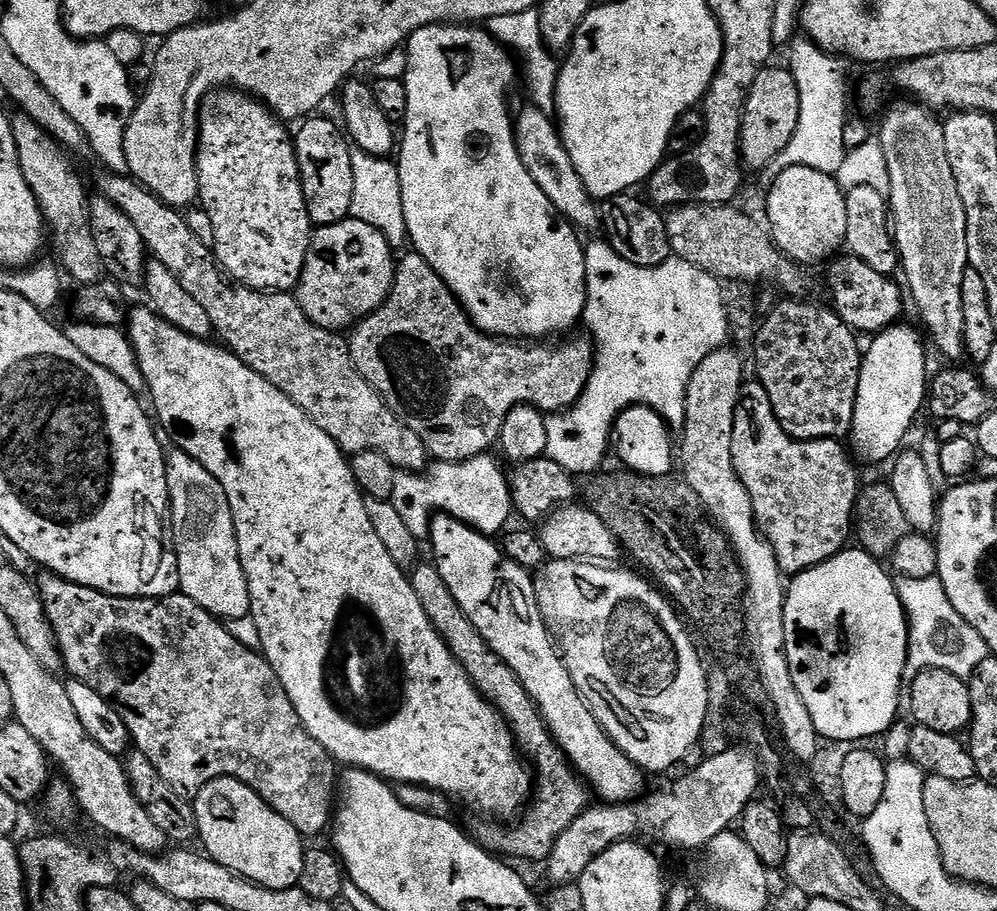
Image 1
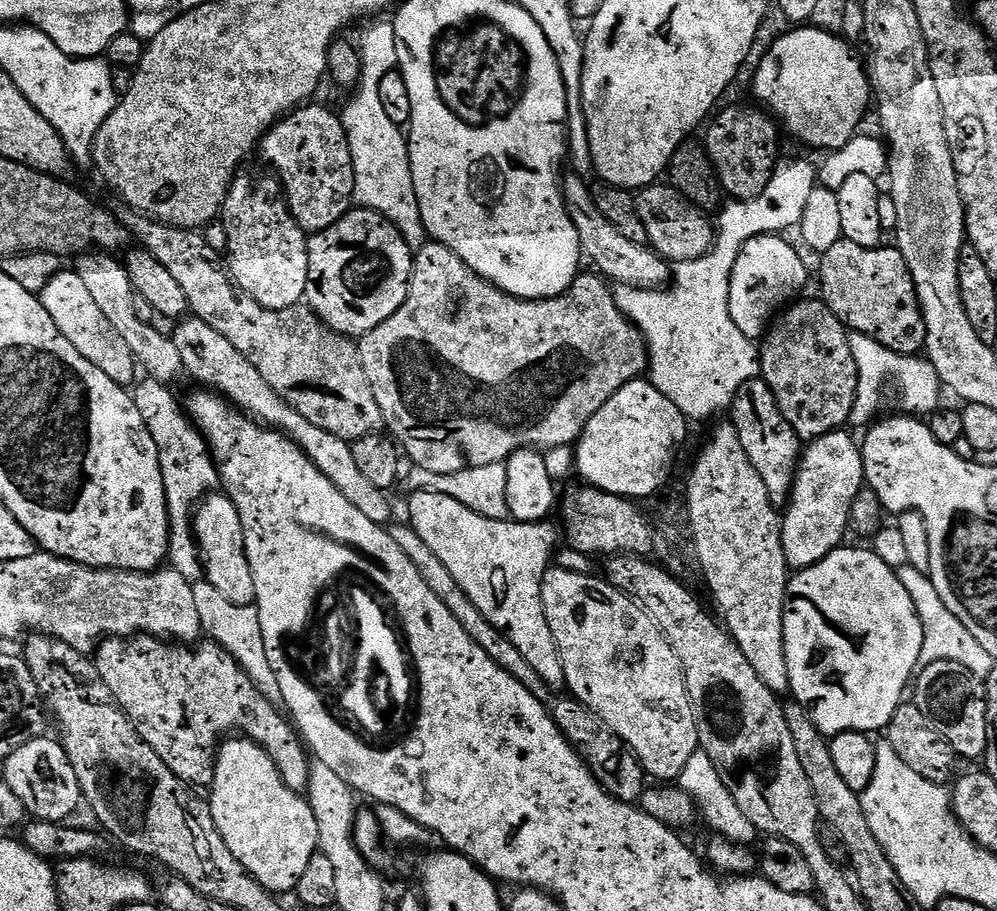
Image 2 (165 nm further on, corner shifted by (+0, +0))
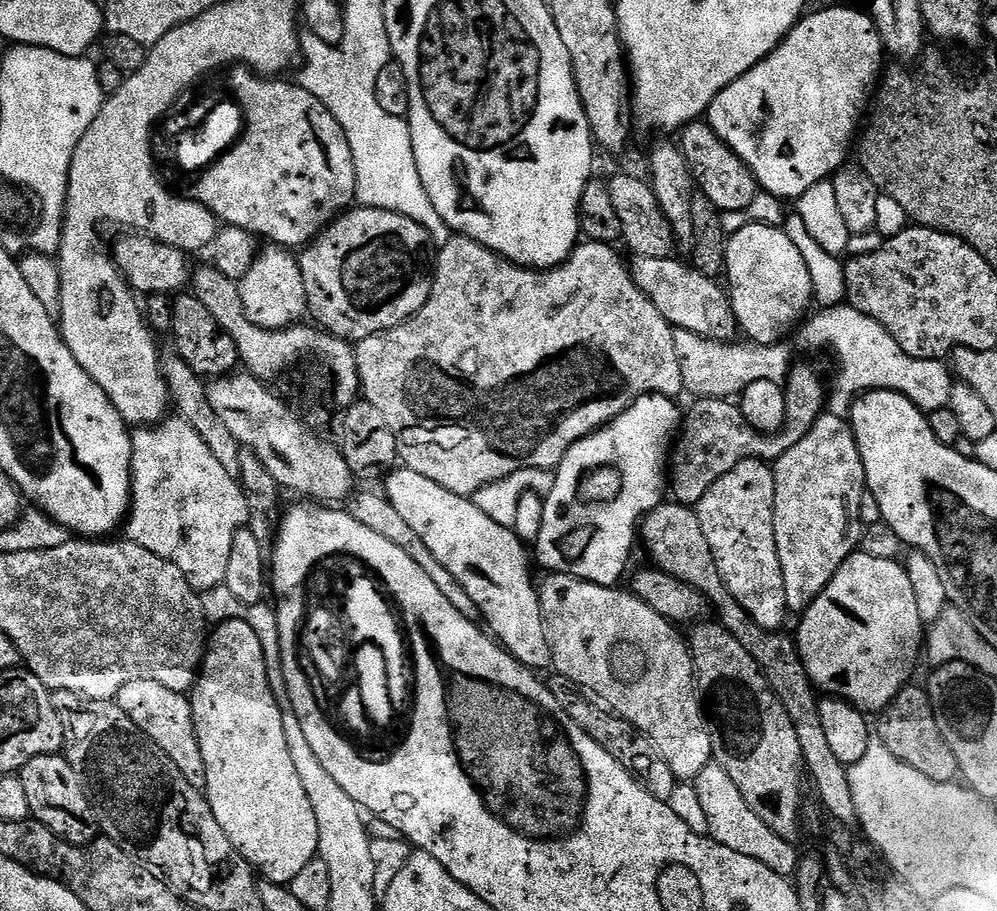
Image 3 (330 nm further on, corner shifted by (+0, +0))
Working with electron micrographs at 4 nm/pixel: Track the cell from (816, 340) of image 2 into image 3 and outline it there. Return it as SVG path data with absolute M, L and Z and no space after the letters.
M796 362L789 367L788 379L784 381L782 387L786 398L786 414L782 426L776 432L754 430L754 426L746 422L744 415L739 410L734 410L733 401L728 398L700 398L695 401L696 405L689 412L683 413L678 435L670 449L670 496L675 503L695 506L700 503L706 490L710 490L710 486L714 486L714 482L718 482L722 474L734 470L738 462L754 459L774 462L782 454L786 454L790 446L806 438L806 434L812 429L816 419L825 415L826 412L826 376L824 380L823 374L812 364Z

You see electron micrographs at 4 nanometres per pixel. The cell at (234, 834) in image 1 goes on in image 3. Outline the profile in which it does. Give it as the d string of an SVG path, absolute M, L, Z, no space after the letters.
M243 619L222 621L207 637L204 663L200 666L190 699L206 774L203 791L214 818L218 818L218 826L222 826L226 838L230 838L236 853L263 879L271 884L288 886L307 863L317 859L320 839L314 806L310 806L310 798L306 798L298 770L294 770L294 761L290 759L290 746L286 746L281 711L268 685L268 673L262 644L247 622Z

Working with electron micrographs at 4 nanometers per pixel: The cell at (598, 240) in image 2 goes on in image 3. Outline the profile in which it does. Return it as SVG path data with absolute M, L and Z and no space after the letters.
M632 256L630 271L638 290L658 306L658 314L666 318L673 329L691 334L696 338L732 342L737 339L738 325L732 309L729 293L716 285L717 281L710 276L703 276L695 268L680 260L672 260L668 256L662 258L646 258Z

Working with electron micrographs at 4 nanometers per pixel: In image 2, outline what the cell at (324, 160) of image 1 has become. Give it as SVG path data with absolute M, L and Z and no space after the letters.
M309 102L294 112L289 112L287 116L282 120L277 120L269 132L266 133L264 139L260 141L258 145L259 155L264 155L264 160L273 168L271 171L278 177L282 191L287 199L288 208L292 211L292 217L300 223L300 227L304 229L305 233L315 234L326 230L330 226L334 226L334 222L338 222L348 213L353 207L354 201L352 195L354 194L354 166L352 165L352 159L350 158L350 146L348 145L348 139L346 138L346 130L344 129L344 121L339 115L336 116L328 108L323 108L322 105L316 104L317 102Z

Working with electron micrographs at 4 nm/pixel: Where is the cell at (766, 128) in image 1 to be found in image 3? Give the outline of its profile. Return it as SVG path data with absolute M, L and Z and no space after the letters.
M703 119L684 125L678 136L678 143L692 172L695 187L704 192L710 202L714 202L717 212L744 212L750 202L754 202L758 191L754 174L744 165L742 158L738 158L738 154L734 154L734 150L730 150L730 146L726 146L726 142L722 142L722 138L718 138L716 131Z

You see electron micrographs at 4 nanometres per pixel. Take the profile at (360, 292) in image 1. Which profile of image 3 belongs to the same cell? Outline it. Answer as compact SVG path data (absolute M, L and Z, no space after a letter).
M356 206L337 216L298 256L302 282L306 282L308 312L317 320L313 321L341 340L359 342L409 320L430 298L432 274L428 248L428 232L402 214Z

